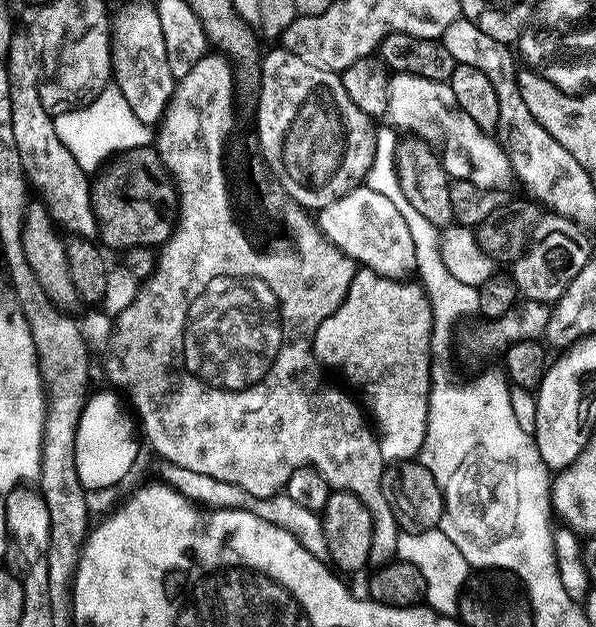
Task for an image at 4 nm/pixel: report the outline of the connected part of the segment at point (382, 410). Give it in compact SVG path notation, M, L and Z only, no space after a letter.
M361 267L350 282L344 301L321 321L312 347L325 369L341 372L364 395L363 403L374 424L376 419L382 458L392 466L412 462L419 457L428 429L428 399L432 396L434 383L432 306L424 285L419 282L411 284L409 280L379 276L369 268Z

